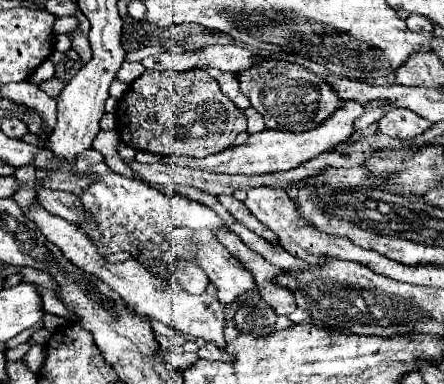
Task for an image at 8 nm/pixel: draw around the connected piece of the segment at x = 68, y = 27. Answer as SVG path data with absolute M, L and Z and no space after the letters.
M59 17L57 21L55 21L55 33L71 33L71 31L75 31L79 27L79 21L77 21L77 17Z

